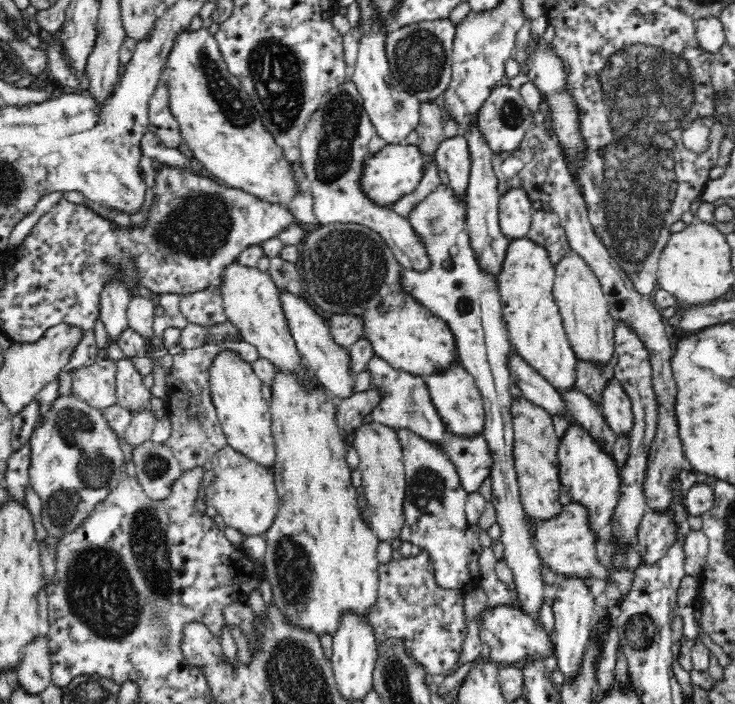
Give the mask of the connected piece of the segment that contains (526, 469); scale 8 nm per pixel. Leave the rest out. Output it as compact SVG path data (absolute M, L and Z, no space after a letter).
M526 397L514 398L511 406L514 415L514 467L519 484L520 502L526 516L530 519L548 522L564 512L564 504L560 504L560 494L566 487L560 479L557 451L560 440L555 437L553 418L550 413L534 404Z

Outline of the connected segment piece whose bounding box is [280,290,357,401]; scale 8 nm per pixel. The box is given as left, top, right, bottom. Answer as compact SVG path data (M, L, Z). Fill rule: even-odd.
M281 290L280 302L298 353L321 385L330 394L333 394L338 401L357 394L355 390L357 374L355 374L352 365L350 365L351 355L349 354L349 348L337 344L334 336L330 333L330 329L324 325L323 316L320 316L316 309L301 298L287 292L281 292Z

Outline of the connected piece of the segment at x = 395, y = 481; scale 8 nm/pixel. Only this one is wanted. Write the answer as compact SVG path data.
M373 421L356 428L351 435L352 446L360 457L357 467L362 474L362 483L367 504L372 509L369 527L382 542L398 540L404 528L404 500L406 476L402 449L393 428Z

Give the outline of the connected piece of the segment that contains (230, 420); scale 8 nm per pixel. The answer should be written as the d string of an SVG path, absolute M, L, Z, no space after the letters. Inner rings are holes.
M221 353L212 364L211 388L227 444L262 467L272 469L276 463L276 444L272 435L272 419L268 402L264 399L262 383L252 365L238 359L234 353Z

